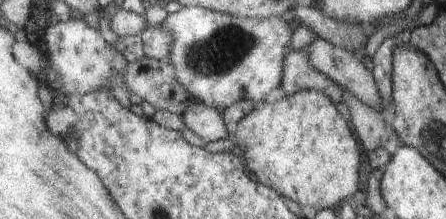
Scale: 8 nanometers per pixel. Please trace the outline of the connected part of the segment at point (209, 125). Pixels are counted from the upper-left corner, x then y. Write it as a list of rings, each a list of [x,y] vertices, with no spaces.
[[[200,103],[189,105],[181,117],[187,128],[195,135],[199,135],[205,142],[230,141],[231,139],[224,117],[211,107]]]

